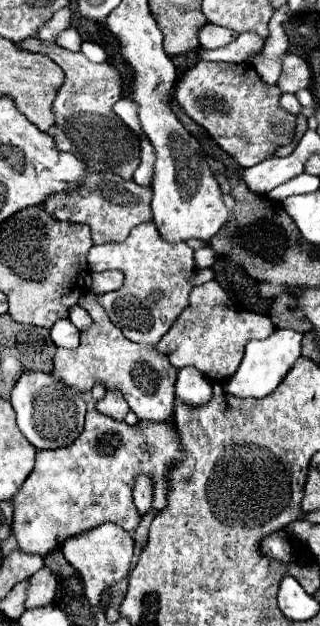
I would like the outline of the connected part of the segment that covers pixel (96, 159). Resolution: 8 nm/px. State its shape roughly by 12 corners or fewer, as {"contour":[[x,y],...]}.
{"contour":[[46,45],[66,73],[52,137],[92,171],[124,181],[140,165],[138,137],[112,111],[122,77],[108,61]]}

